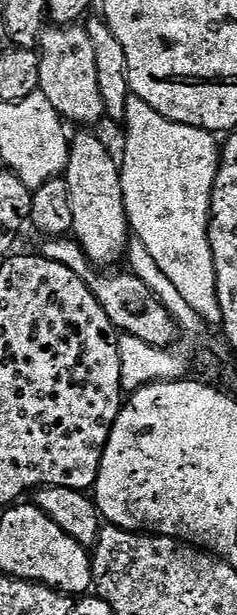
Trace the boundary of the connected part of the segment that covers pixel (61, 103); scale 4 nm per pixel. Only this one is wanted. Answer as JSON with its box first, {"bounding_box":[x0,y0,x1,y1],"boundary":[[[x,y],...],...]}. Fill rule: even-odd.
{"bounding_box":[40,25,105,125],"boundary":[[[53,25],[47,26],[43,30],[40,40],[40,91],[41,94],[52,101],[52,105],[58,110],[63,120],[71,124],[94,125],[99,118],[105,116],[104,96],[100,93],[100,76],[96,73],[96,45],[92,45],[92,37],[89,30],[82,25]]]}

